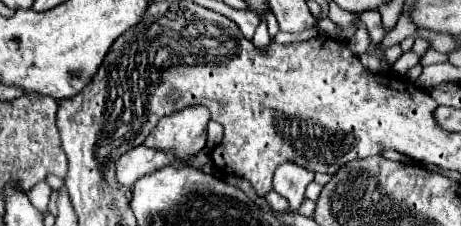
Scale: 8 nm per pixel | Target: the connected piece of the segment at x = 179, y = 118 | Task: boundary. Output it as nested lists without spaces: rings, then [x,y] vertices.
[[[192,105],[190,109],[180,109],[162,117],[146,137],[144,145],[154,149],[170,149],[176,153],[178,161],[184,163],[188,155],[196,155],[206,145],[206,127],[210,121],[208,109],[204,105]]]

